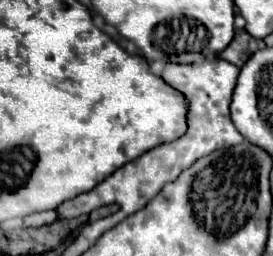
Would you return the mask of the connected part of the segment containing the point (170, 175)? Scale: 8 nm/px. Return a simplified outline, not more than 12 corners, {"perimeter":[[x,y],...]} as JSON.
{"perimeter":[[168,62],[188,132],[56,210],[134,214],[198,158],[244,138],[230,118],[240,68]]}

